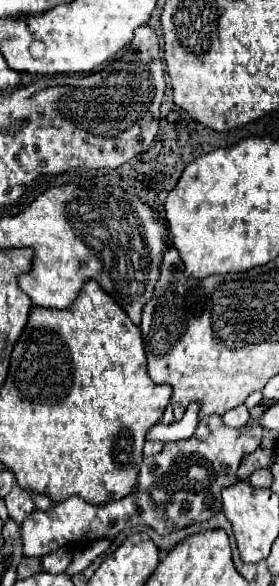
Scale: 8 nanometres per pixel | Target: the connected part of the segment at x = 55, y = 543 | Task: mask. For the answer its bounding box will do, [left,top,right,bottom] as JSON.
[21,415,261,557]

